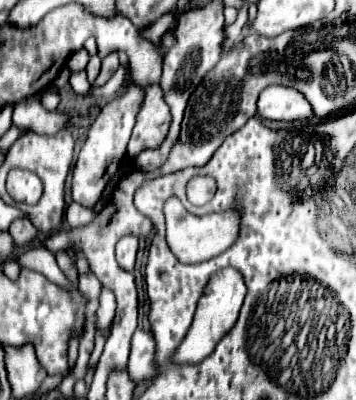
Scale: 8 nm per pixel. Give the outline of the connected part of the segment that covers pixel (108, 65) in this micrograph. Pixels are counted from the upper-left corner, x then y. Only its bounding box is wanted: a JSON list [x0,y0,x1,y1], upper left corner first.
[94,52,119,87]

